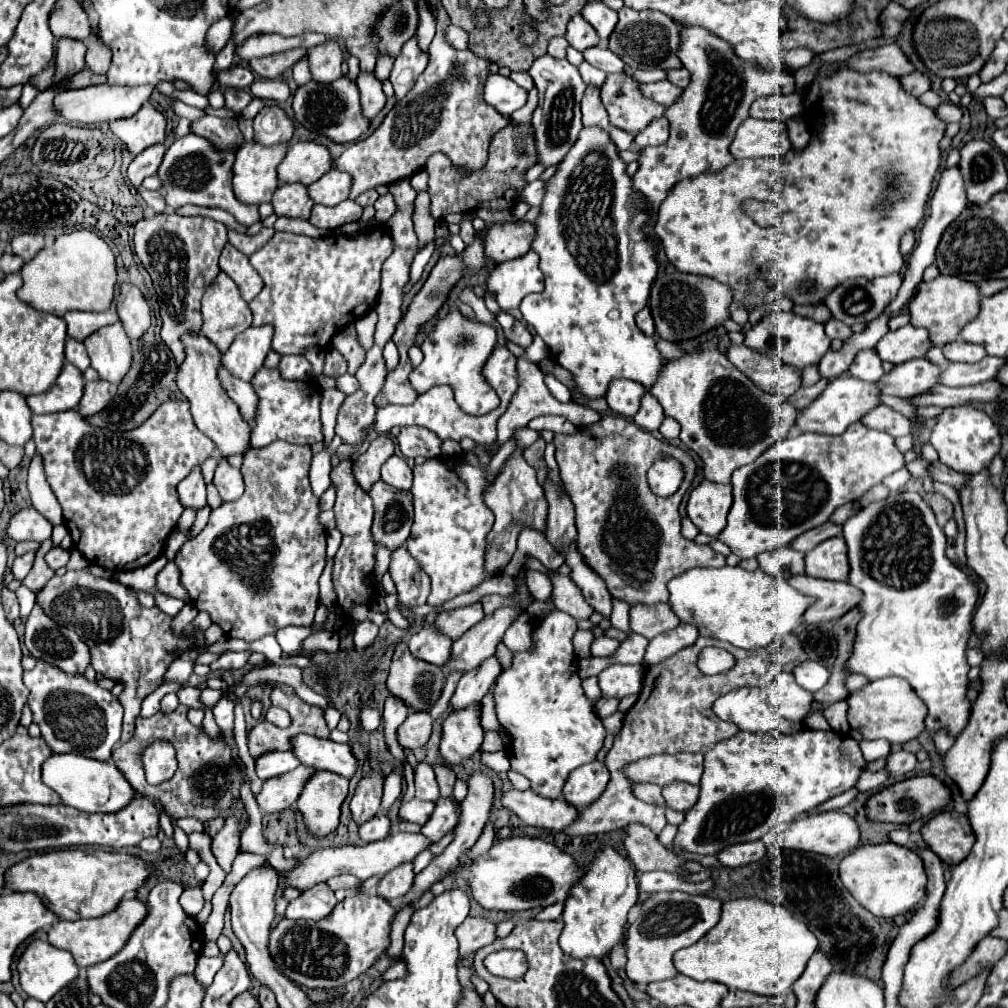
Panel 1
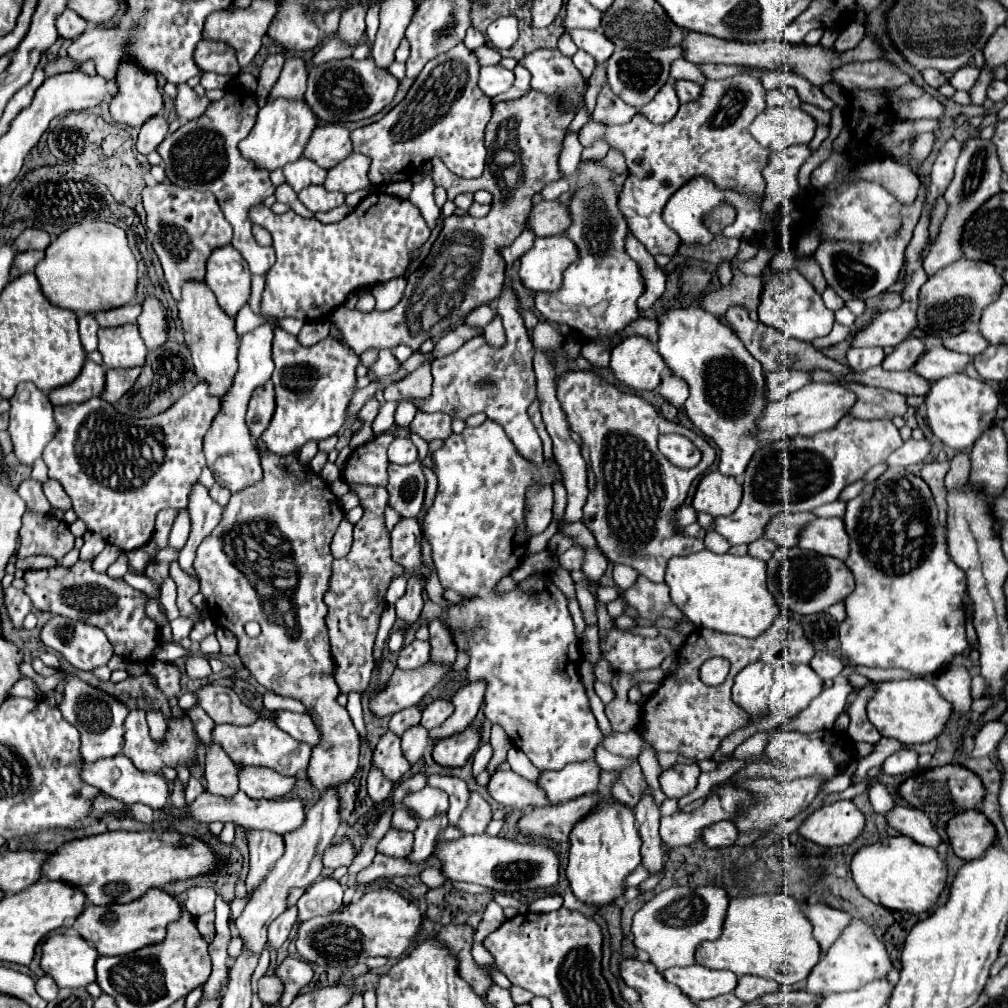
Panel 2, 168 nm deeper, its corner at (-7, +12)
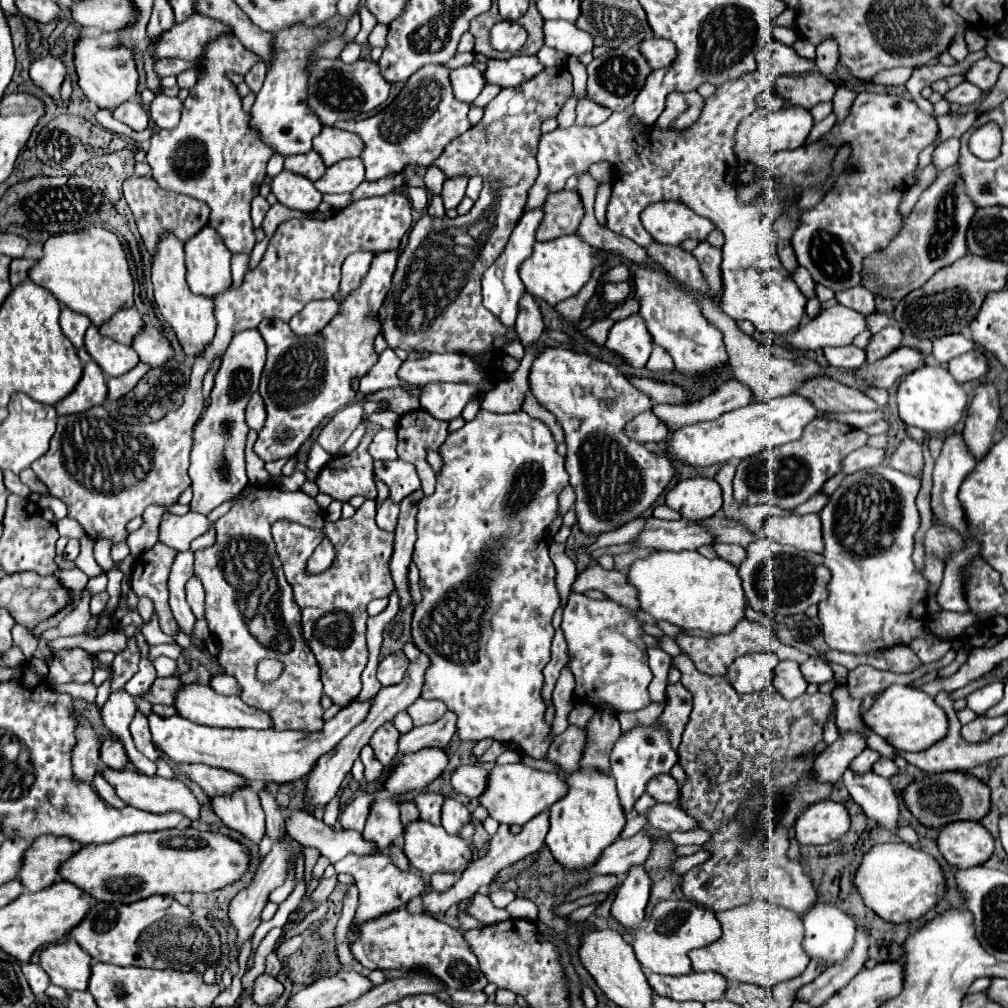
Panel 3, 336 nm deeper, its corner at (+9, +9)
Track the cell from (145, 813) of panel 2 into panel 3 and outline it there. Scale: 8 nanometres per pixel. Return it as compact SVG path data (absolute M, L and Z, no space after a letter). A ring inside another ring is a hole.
M98 767L98 771L96 771L96 775L94 775L94 781L92 781L92 785L94 785L94 789L96 789L96 793L106 801L106 803L110 803L112 807L116 807L116 809L122 809L124 807L124 803L116 797L116 793L114 793L114 789L110 787L110 783L102 777L102 767Z

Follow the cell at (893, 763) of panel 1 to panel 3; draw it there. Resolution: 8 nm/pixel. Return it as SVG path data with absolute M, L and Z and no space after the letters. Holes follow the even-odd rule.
M880 757L880 759L874 763L872 769L874 769L878 775L882 775L882 777L894 777L896 771L898 771L896 763L894 763L892 759L888 759L888 757Z

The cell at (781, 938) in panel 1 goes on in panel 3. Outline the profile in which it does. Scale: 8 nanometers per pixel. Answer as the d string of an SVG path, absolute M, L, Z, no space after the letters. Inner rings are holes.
M754 901L728 911L720 911L716 913L716 919L722 925L722 937L690 953L694 971L714 971L728 981L754 983L772 989L782 981L798 977L810 963L806 951L802 949L802 921L794 911L788 911L786 907Z

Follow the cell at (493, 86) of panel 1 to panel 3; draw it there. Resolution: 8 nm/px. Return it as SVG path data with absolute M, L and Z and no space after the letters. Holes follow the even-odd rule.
M464 65L458 69L450 69L450 83L456 99L470 103L480 95L484 87L484 77L476 67Z

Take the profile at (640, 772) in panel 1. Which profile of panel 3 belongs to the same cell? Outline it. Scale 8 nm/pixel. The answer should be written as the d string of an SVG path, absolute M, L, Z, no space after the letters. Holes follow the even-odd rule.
M568 727L562 735L558 735L550 747L546 759L560 767L560 773L570 773L580 767L580 755L584 751L586 735L580 727Z

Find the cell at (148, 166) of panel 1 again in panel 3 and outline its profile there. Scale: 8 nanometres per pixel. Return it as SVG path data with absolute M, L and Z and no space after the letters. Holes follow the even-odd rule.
M132 97L128 103L116 107L116 111L112 111L112 117L126 123L134 131L144 131L148 127L148 113L144 111L138 97Z

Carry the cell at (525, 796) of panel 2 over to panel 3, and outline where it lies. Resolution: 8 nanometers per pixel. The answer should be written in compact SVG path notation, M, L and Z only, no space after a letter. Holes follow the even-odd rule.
M466 763L454 769L450 783L458 793L464 793L470 799L476 799L486 787L486 775L488 773L480 763Z

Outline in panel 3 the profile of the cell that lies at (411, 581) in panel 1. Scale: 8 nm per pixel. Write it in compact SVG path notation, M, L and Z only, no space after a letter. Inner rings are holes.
M386 499L382 503L376 505L378 515L376 515L376 523L380 529L386 531L394 531L396 529L396 519L398 519L398 503L392 503L392 499Z

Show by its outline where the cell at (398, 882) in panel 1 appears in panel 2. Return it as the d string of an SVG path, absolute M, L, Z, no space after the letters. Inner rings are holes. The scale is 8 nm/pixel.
M388 830L386 836L378 842L378 852L390 858L406 858L412 854L412 844L414 844L412 832Z

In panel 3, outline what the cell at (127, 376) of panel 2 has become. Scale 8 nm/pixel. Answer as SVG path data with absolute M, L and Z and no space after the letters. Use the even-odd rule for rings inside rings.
M140 363L136 365L132 371L128 371L126 375L120 377L110 377L108 379L108 401L116 401L120 397L124 397L128 391L132 391L132 387L136 387L136 383L150 371L148 365Z

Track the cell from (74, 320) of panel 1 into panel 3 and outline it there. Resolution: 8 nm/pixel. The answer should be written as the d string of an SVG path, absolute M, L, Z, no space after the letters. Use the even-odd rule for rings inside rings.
M136 307L132 309L124 309L120 313L116 313L110 321L106 321L102 327L100 327L100 333L114 339L114 341L120 341L124 345L132 345L134 337L144 329L144 321L142 321L142 315L138 313Z

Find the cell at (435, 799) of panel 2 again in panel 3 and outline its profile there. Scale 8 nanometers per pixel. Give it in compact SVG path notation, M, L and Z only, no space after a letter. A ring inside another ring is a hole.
M420 793L414 797L418 809L420 809L420 819L426 819L430 823L436 823L440 825L440 811L442 811L442 803L444 803L444 797L440 793Z

